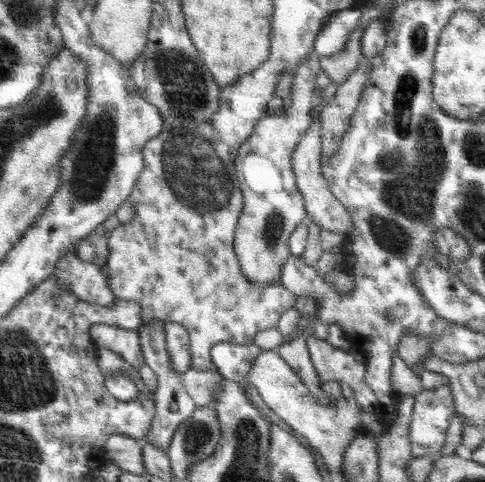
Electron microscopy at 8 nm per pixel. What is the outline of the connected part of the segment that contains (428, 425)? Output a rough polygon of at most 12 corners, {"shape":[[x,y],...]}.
{"shape":[[450,385],[415,395],[413,457],[437,455],[456,414]]}

